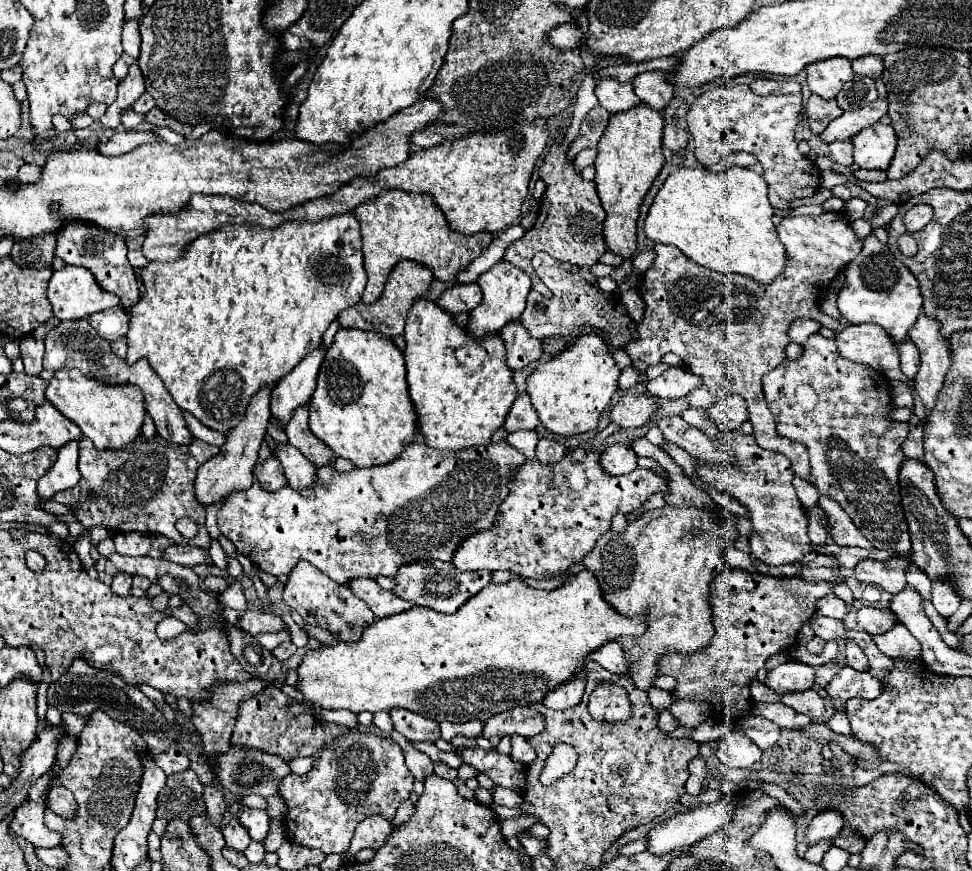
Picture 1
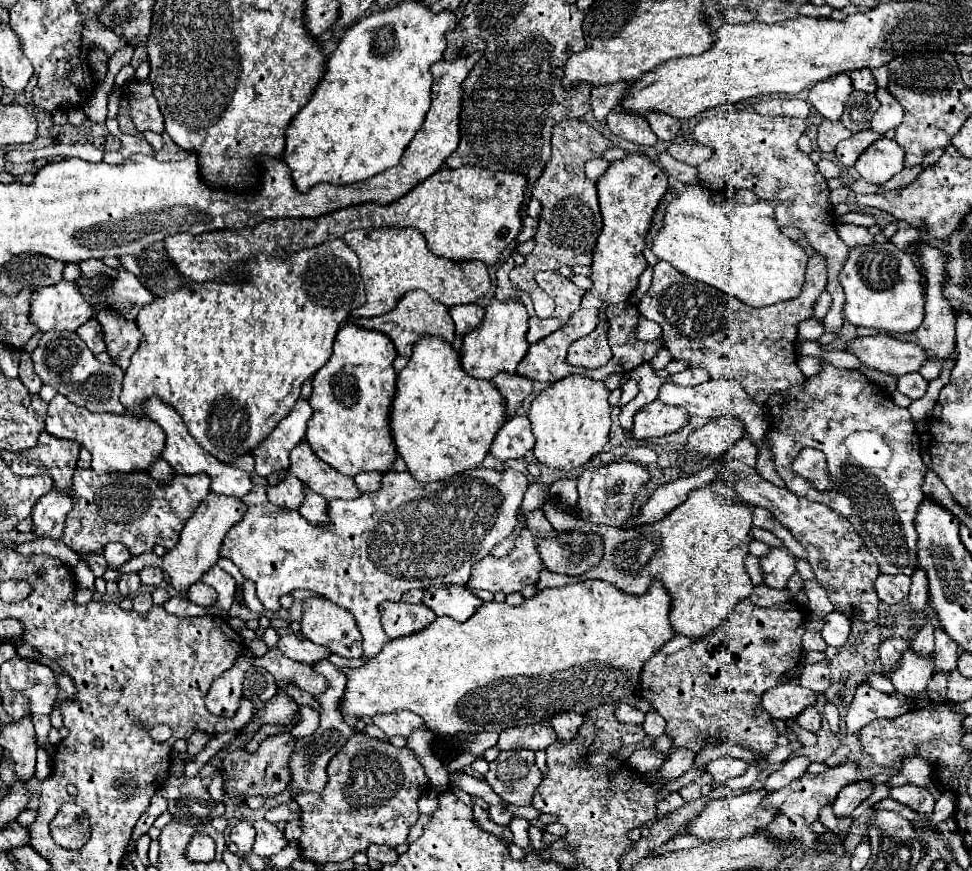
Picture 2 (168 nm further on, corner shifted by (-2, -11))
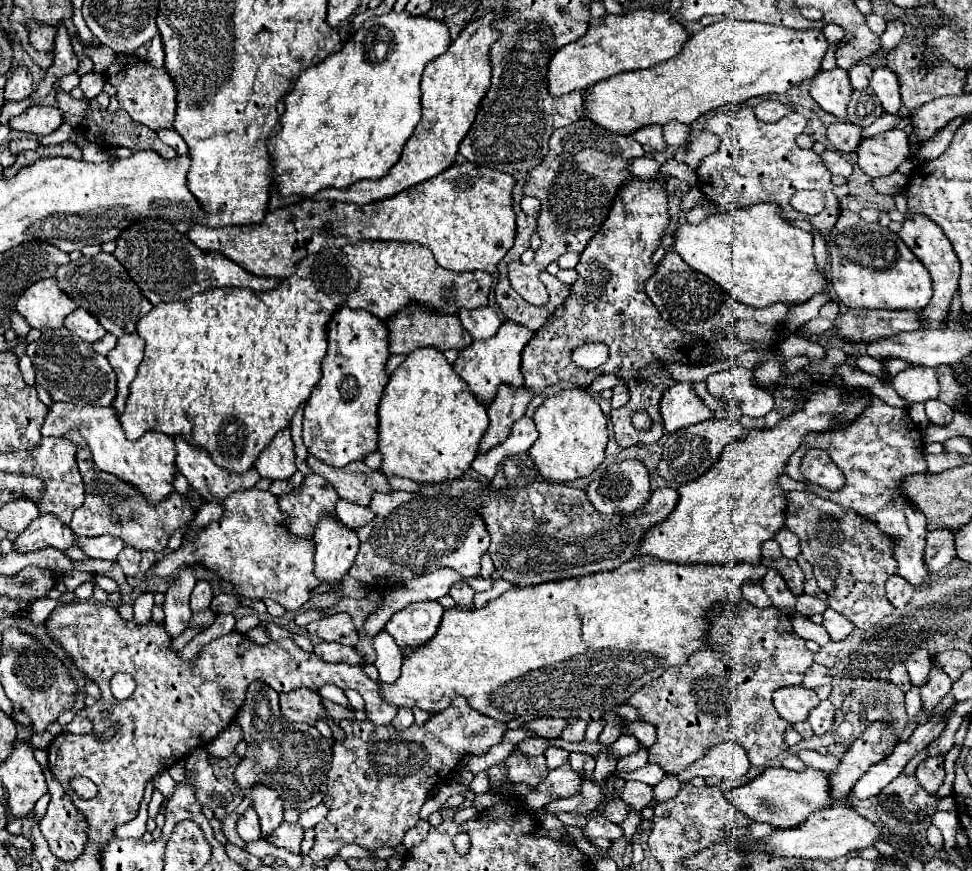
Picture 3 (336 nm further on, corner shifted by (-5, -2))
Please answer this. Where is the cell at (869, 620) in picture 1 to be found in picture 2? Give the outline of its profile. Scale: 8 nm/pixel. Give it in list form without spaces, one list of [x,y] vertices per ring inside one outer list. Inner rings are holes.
[[[887,637],[887,639],[881,641],[879,659],[883,663],[883,673],[885,675],[897,663],[897,659],[901,657],[901,651],[905,651],[905,645],[909,645],[909,641],[901,639],[901,637]]]

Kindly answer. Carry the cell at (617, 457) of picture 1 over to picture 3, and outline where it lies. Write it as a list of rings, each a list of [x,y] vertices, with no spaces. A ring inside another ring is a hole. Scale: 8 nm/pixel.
[[[624,460],[620,464],[610,464],[600,478],[592,480],[590,486],[586,488],[588,500],[600,514],[622,514],[628,516],[636,512],[640,506],[648,502],[650,496],[650,482],[648,482],[648,470],[642,462],[638,460]]]

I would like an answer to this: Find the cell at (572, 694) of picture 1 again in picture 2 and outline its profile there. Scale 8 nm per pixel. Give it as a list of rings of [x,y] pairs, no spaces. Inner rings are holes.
[[[559,713],[559,715],[553,717],[549,723],[551,723],[551,727],[557,731],[559,737],[571,739],[571,737],[577,735],[577,729],[581,727],[583,717],[581,717],[579,713]]]

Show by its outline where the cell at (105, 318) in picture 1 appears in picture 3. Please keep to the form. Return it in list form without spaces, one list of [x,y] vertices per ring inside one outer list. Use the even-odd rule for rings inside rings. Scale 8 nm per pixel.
[[[82,308],[68,314],[64,322],[66,322],[64,326],[70,332],[74,332],[76,336],[80,336],[84,342],[96,342],[106,334],[106,330],[96,322],[96,318],[92,314],[88,314],[86,310],[82,310]]]

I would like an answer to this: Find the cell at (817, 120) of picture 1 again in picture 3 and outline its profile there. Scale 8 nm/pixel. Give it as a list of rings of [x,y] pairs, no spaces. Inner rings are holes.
[[[836,122],[828,126],[828,140],[834,144],[836,150],[852,152],[860,144],[860,126],[848,124],[848,122]]]

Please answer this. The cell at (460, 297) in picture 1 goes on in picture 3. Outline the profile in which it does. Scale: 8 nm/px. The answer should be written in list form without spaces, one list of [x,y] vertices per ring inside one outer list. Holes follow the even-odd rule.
[[[490,306],[476,308],[476,310],[466,310],[464,308],[464,310],[460,310],[458,318],[460,318],[464,330],[468,330],[474,340],[492,338],[498,332],[500,324],[502,324],[498,314]]]

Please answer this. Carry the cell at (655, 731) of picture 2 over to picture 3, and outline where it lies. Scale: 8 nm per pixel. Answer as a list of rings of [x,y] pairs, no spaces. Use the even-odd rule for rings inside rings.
[[[630,722],[630,724],[626,724],[628,728],[630,728],[630,732],[640,740],[640,744],[642,746],[646,746],[646,748],[650,748],[652,744],[656,744],[656,730],[654,730],[654,726],[650,726],[650,724],[644,724],[644,722]]]

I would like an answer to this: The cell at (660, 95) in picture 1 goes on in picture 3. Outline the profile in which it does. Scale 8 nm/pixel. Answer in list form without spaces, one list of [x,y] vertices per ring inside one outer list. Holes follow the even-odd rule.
[[[670,122],[670,124],[666,124],[662,130],[664,130],[666,142],[668,142],[670,146],[674,146],[674,148],[684,146],[684,144],[688,142],[688,138],[690,138],[690,132],[692,132],[690,126],[680,124],[680,122]]]

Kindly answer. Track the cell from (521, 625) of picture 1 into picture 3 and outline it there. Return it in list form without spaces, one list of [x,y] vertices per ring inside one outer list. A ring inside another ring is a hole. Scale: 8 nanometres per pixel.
[[[636,556],[628,562],[624,562],[618,570],[610,572],[596,572],[596,574],[586,574],[578,578],[566,578],[566,580],[556,580],[556,582],[544,582],[540,586],[526,586],[520,590],[508,590],[500,598],[488,602],[484,608],[468,612],[468,610],[446,610],[442,616],[442,624],[436,632],[436,636],[424,644],[424,648],[416,652],[408,652],[402,664],[402,674],[394,684],[382,684],[382,696],[388,704],[394,706],[404,706],[404,708],[422,708],[426,712],[440,712],[444,710],[450,700],[456,696],[468,698],[470,706],[478,710],[484,716],[510,722],[510,720],[520,720],[528,724],[530,720],[544,718],[544,716],[556,716],[556,718],[582,718],[586,722],[598,720],[610,710],[616,710],[622,702],[626,702],[636,690],[644,688],[652,680],[660,678],[666,668],[670,666],[682,666],[688,662],[690,654],[708,646],[708,636],[710,636],[710,618],[708,612],[712,610],[714,604],[724,604],[726,608],[734,608],[742,600],[742,584],[744,582],[756,582],[760,584],[768,568],[762,564],[676,564],[676,562],[666,562],[658,560],[652,556]]]

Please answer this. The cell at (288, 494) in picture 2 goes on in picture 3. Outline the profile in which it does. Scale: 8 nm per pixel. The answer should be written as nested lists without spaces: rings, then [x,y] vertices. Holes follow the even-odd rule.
[[[310,474],[292,494],[280,496],[278,506],[288,518],[284,520],[288,532],[312,540],[314,528],[324,516],[336,518],[338,500],[340,498],[328,480],[318,474]]]

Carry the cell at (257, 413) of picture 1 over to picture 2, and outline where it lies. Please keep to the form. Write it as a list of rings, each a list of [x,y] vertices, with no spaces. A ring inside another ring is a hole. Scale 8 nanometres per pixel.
[[[209,493],[205,497],[205,501],[201,501],[201,505],[193,513],[193,517],[185,523],[185,527],[181,531],[181,539],[179,539],[179,543],[171,551],[167,551],[157,561],[153,561],[153,553],[145,553],[141,557],[133,557],[129,563],[125,563],[125,567],[121,569],[121,573],[139,571],[145,565],[161,565],[161,569],[165,569],[169,573],[171,585],[177,591],[187,591],[193,583],[197,583],[201,579],[201,575],[211,565],[217,563],[217,559],[219,559],[219,547],[221,547],[221,541],[223,541],[225,533],[237,521],[241,521],[243,513],[245,513],[245,505],[243,505],[243,501],[239,497],[217,497],[217,493]]]

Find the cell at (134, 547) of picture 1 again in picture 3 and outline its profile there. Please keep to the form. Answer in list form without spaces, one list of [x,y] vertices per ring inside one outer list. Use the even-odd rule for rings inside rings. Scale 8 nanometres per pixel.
[[[76,536],[76,546],[90,558],[116,560],[120,550],[124,548],[124,542],[116,540],[114,536],[98,536],[98,538],[80,538],[80,536]]]

